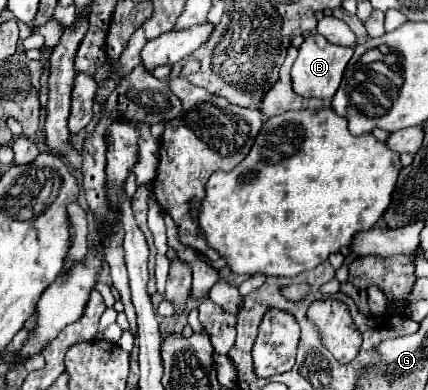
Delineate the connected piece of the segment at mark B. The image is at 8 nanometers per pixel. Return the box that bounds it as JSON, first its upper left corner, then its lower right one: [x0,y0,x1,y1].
[291,34,353,102]

